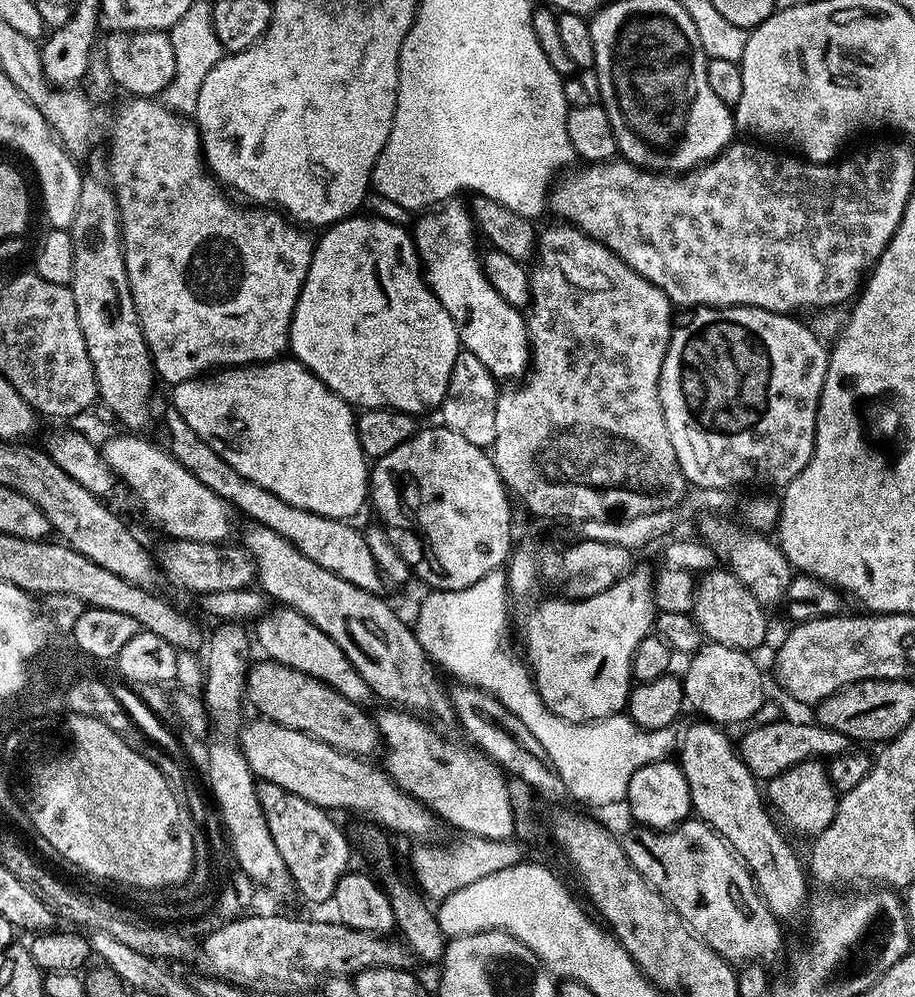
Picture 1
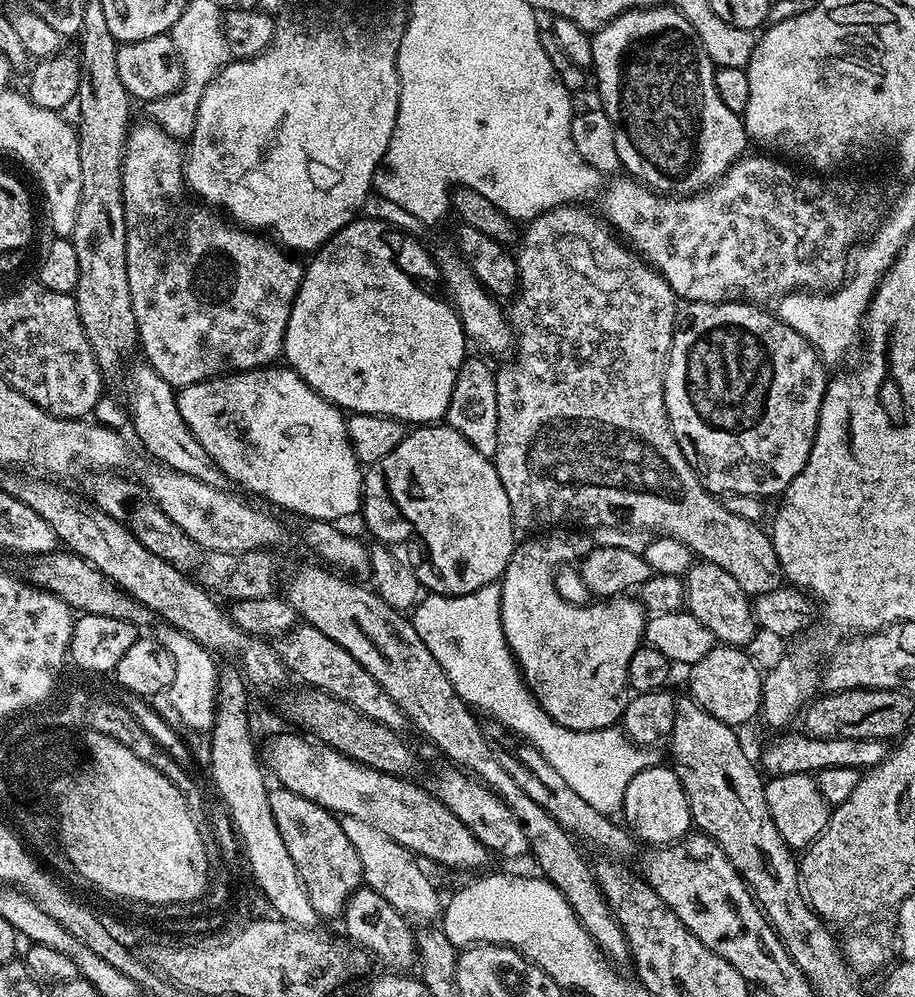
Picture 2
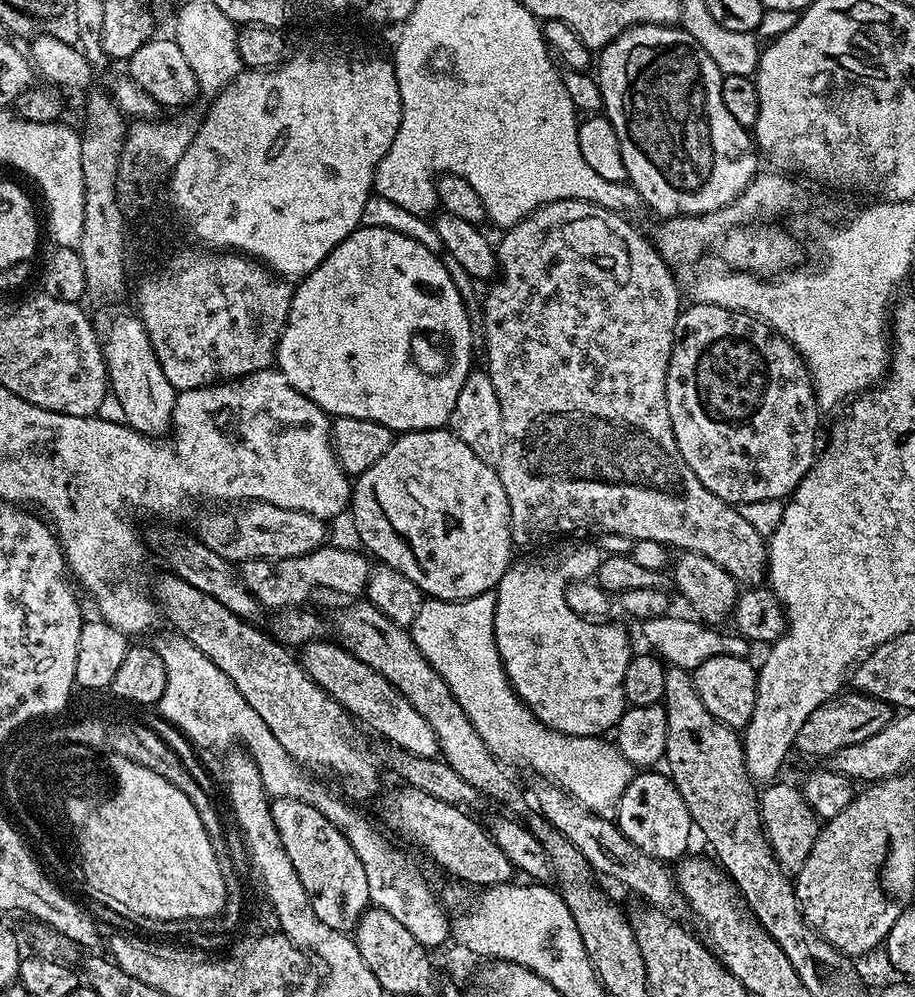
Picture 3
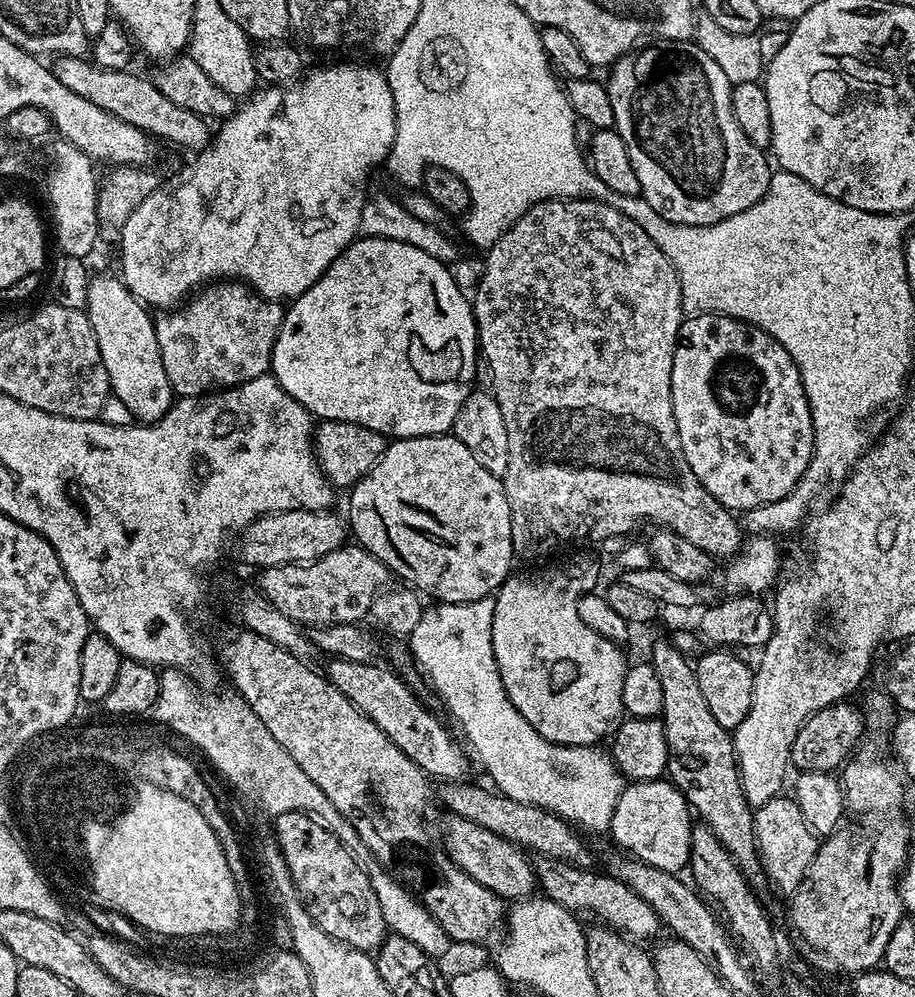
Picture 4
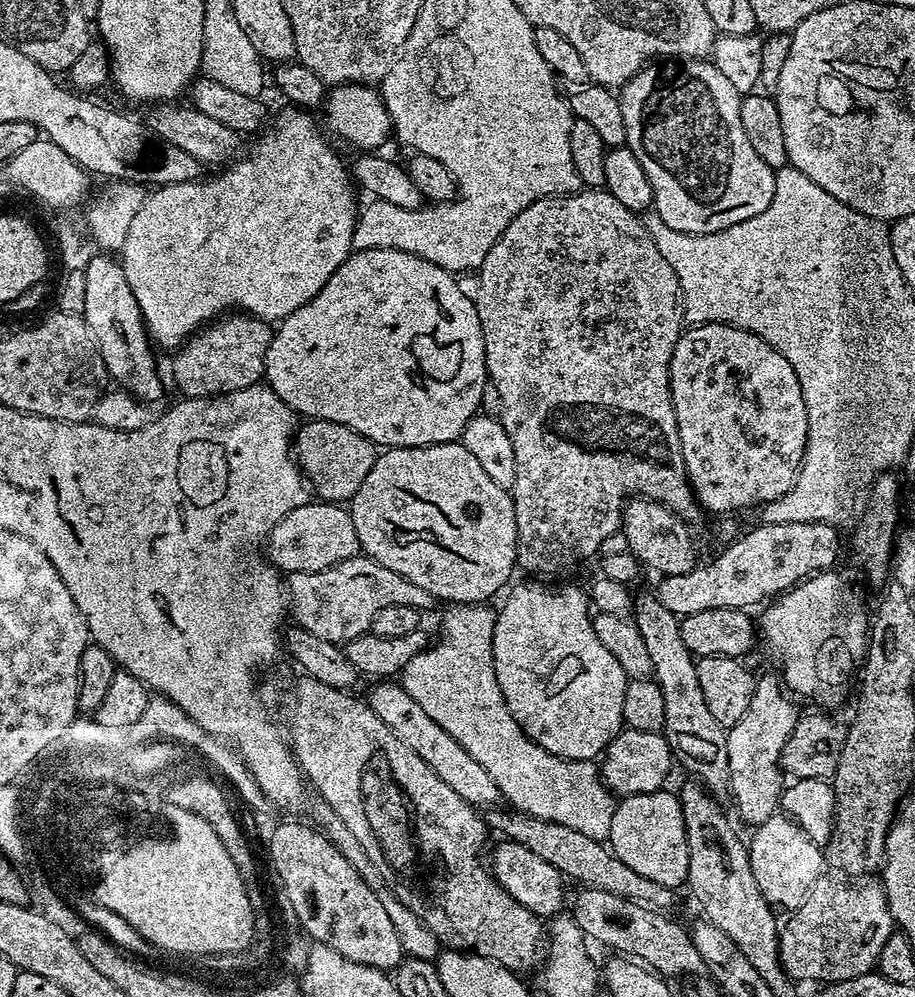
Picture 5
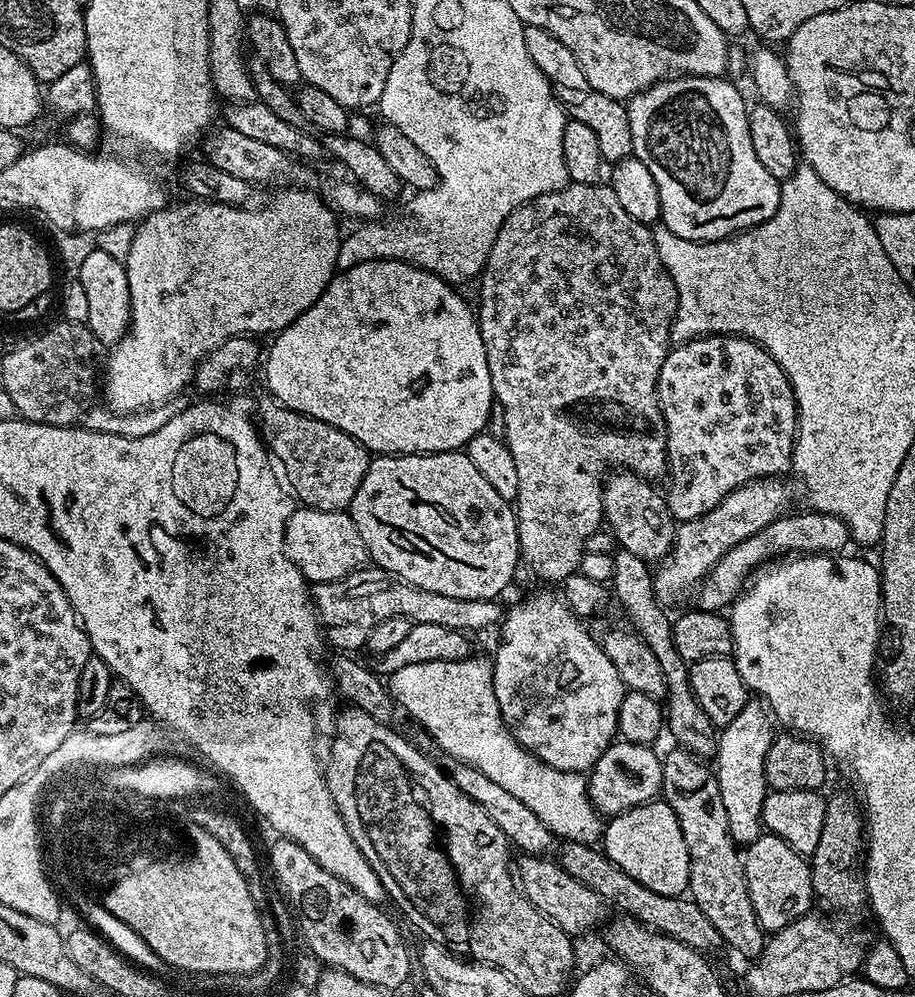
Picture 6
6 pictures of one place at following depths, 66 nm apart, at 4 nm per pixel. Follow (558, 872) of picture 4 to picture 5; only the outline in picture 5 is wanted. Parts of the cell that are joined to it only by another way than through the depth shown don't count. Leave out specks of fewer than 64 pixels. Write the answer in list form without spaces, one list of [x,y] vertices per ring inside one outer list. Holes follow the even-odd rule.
[[[581,887],[576,897],[571,897],[570,915],[572,921],[584,931],[589,941],[597,940],[600,944],[612,948],[613,953],[635,958],[664,978],[672,976],[696,976],[705,971],[702,958],[692,942],[686,928],[667,920],[663,911],[648,908],[633,900],[610,894],[598,888]]]

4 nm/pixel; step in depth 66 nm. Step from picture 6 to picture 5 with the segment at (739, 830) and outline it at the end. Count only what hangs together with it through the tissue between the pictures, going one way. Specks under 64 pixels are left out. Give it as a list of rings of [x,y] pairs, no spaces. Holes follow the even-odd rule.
[[[764,676],[753,683],[750,706],[746,706],[746,714],[742,714],[736,725],[726,732],[730,797],[736,803],[737,814],[749,826],[761,824],[766,818],[777,815],[780,794],[786,787],[786,776],[780,767],[780,754],[786,738],[790,738],[794,730],[798,711],[792,705],[793,697],[780,693],[782,684],[777,677],[776,680],[772,676]]]

